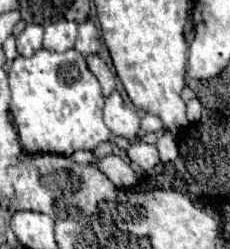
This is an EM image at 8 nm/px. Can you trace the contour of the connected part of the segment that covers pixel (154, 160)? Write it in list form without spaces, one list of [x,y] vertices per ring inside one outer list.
[[[133,142],[127,150],[127,156],[137,162],[143,170],[149,170],[149,168],[155,168],[157,164],[161,164],[161,158],[159,158],[159,152],[157,152],[157,146],[155,144],[147,144],[147,142]]]

